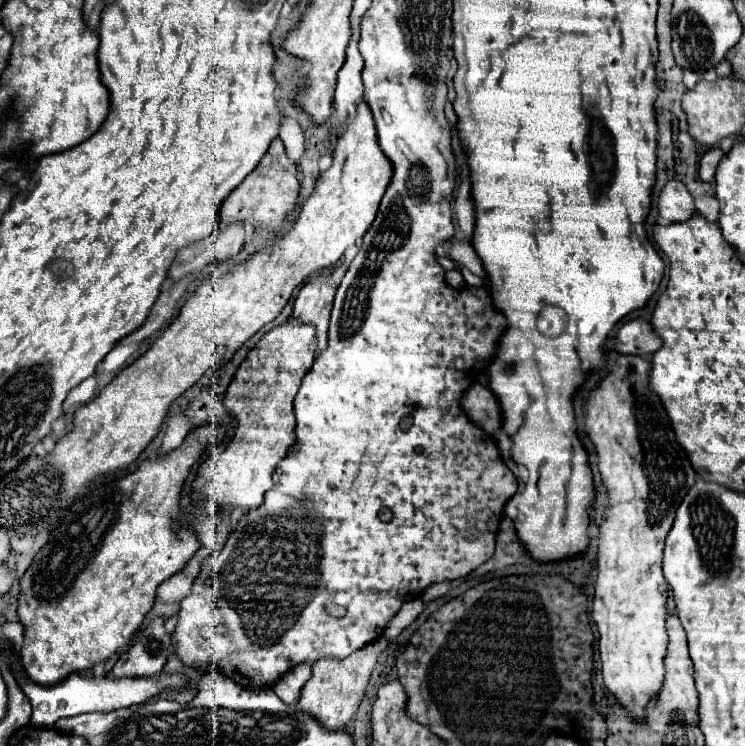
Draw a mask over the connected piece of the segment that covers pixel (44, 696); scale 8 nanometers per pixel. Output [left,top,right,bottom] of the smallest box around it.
[19,672,185,728]

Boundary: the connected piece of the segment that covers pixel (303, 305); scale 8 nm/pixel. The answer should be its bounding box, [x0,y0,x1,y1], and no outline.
[291,278,337,350]

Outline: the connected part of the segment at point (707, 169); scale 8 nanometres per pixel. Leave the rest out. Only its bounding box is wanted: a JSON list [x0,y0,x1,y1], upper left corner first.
[699,148,725,182]

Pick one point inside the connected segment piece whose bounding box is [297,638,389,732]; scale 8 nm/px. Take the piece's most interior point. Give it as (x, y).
(333, 694)

